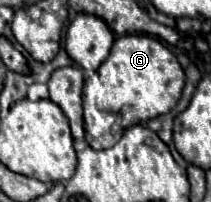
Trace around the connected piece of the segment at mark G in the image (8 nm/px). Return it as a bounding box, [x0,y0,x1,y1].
[83,35,185,149]

